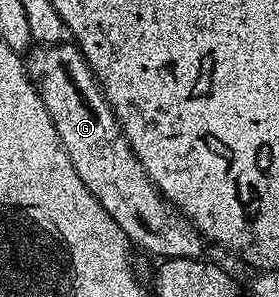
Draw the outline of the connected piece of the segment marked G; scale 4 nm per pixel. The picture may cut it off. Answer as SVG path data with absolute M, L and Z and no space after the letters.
M71 41L60 46L33 45L26 54L28 78L42 96L42 104L46 104L46 112L50 112L50 120L54 120L54 128L58 132L58 140L62 140L62 148L66 148L66 156L70 156L70 164L74 164L74 172L78 172L82 184L90 188L94 200L102 204L102 208L122 228L133 247L145 250L148 254L157 254L157 259L165 258L200 258L203 255L205 239L200 237L195 226L173 208L161 196L155 184L146 176L138 156L130 148L126 136L120 131L120 122L112 105L106 100L104 90L97 82L94 72L88 67L84 53Z

